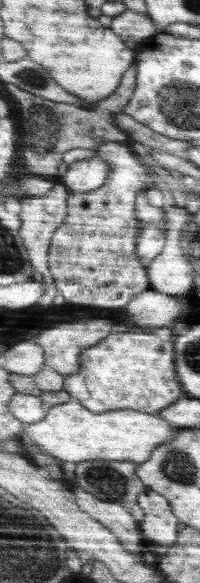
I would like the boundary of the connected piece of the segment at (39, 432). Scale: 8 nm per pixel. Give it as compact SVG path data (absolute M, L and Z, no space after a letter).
M71 398L67 403L51 406L41 421L23 428L19 441L26 447L24 441L29 438L29 442L41 452L76 464L94 459L134 461L140 464L149 460L159 445L175 439L179 430L157 414L141 413L134 409L92 413L75 398Z

